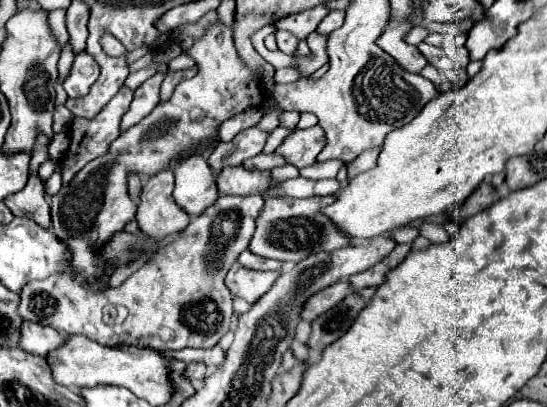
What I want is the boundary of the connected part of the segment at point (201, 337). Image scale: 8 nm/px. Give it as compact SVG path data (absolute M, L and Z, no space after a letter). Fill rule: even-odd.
M219 196L219 200L211 208L191 220L187 230L183 230L171 242L159 246L157 252L147 260L147 264L135 274L131 274L119 288L107 288L97 292L83 286L69 274L51 274L45 280L33 280L21 288L19 314L35 324L51 326L57 332L83 334L103 346L129 344L153 350L181 350L185 346L213 348L221 340L221 336L229 332L233 316L231 292L225 286L225 274L237 260L237 256L247 248L261 206L261 196Z

